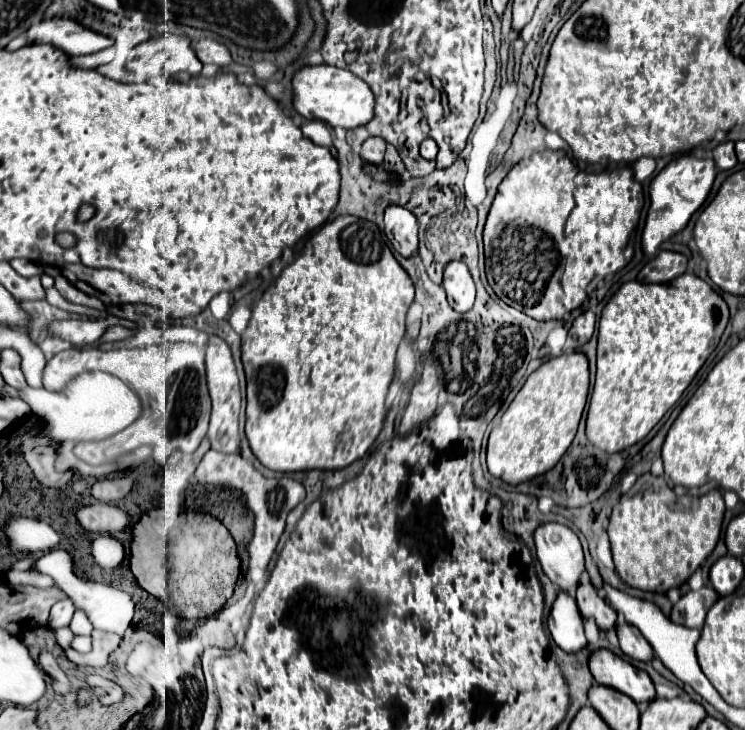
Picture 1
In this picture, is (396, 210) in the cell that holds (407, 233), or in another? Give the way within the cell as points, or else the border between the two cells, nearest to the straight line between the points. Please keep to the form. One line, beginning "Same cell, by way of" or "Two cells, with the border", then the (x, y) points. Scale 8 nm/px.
Same cell, by way of (407, 229)

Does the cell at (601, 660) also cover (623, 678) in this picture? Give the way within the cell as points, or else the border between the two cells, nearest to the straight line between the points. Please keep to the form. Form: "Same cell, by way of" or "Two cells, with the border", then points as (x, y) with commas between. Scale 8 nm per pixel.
Same cell, by way of (612, 668)

